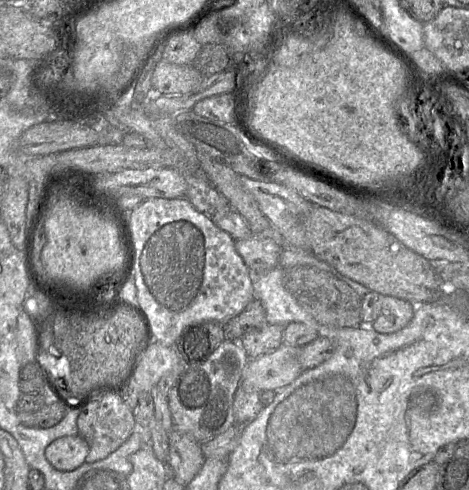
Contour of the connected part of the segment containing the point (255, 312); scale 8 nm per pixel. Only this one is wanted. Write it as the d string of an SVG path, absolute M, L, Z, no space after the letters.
M253 299L237 316L223 323L227 340L240 341L250 331L259 329L267 324L263 304Z

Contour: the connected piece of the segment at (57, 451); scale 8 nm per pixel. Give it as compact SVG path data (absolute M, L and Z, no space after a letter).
M80 436L60 437L45 449L48 462L59 471L73 471L83 463L89 453L89 445Z

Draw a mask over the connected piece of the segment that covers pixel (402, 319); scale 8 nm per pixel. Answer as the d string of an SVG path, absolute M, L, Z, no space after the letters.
M384 296L379 316L372 322L376 332L395 333L406 327L414 315L414 305L400 298Z

